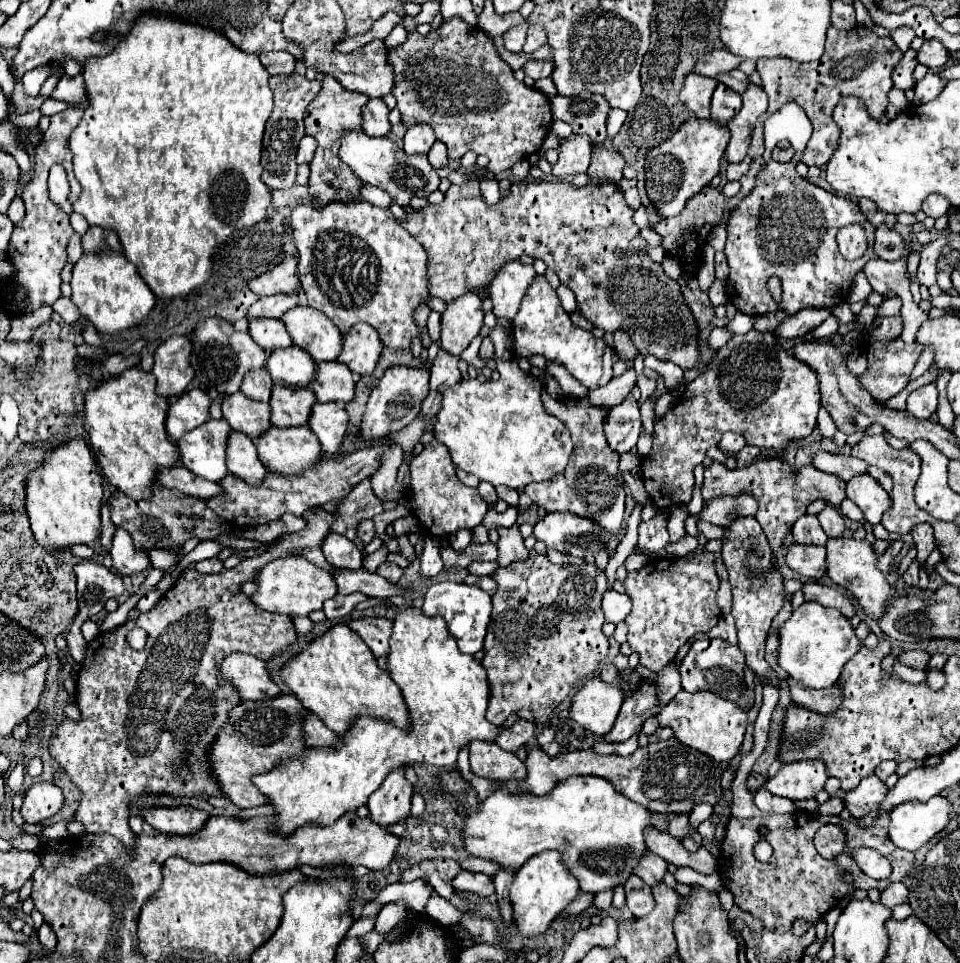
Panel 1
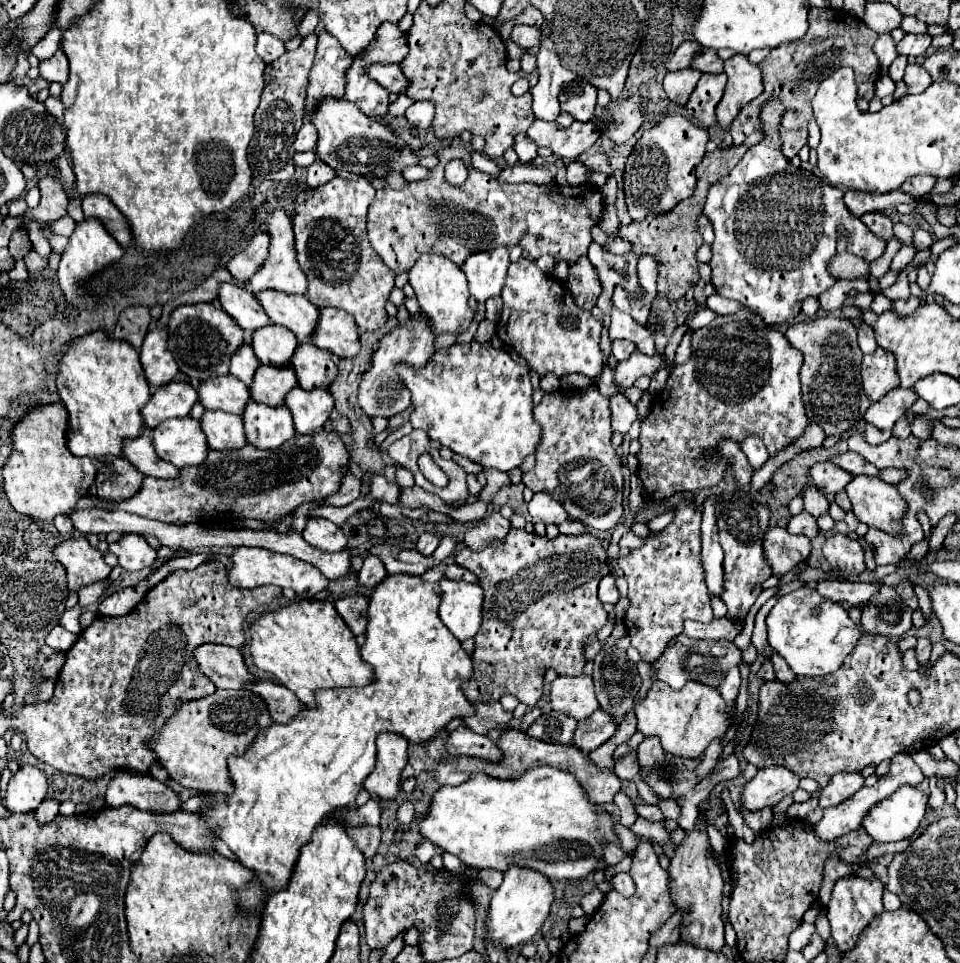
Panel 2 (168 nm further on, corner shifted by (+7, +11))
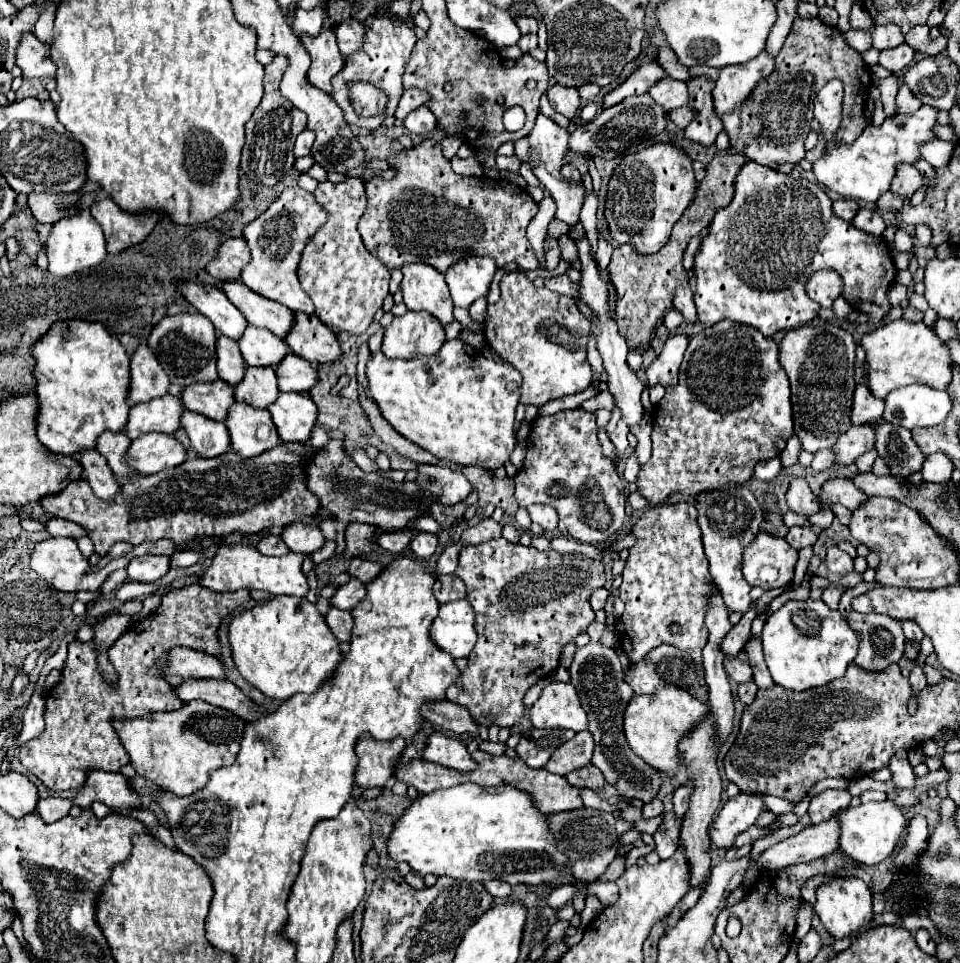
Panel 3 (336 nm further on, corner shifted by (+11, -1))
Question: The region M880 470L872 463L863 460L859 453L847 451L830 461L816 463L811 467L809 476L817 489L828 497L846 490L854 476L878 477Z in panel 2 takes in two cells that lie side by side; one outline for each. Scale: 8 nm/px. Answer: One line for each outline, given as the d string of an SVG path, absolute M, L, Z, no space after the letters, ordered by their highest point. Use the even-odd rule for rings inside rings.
M847 451L830 459L830 462L835 463L844 471L852 473L853 476L864 475L866 477L878 477L880 470L872 463L868 463L863 460L863 457L859 456L859 453L854 451Z
M830 461L816 463L809 472L810 479L817 489L828 497L846 490L847 484L854 479L852 473L844 471L841 467Z

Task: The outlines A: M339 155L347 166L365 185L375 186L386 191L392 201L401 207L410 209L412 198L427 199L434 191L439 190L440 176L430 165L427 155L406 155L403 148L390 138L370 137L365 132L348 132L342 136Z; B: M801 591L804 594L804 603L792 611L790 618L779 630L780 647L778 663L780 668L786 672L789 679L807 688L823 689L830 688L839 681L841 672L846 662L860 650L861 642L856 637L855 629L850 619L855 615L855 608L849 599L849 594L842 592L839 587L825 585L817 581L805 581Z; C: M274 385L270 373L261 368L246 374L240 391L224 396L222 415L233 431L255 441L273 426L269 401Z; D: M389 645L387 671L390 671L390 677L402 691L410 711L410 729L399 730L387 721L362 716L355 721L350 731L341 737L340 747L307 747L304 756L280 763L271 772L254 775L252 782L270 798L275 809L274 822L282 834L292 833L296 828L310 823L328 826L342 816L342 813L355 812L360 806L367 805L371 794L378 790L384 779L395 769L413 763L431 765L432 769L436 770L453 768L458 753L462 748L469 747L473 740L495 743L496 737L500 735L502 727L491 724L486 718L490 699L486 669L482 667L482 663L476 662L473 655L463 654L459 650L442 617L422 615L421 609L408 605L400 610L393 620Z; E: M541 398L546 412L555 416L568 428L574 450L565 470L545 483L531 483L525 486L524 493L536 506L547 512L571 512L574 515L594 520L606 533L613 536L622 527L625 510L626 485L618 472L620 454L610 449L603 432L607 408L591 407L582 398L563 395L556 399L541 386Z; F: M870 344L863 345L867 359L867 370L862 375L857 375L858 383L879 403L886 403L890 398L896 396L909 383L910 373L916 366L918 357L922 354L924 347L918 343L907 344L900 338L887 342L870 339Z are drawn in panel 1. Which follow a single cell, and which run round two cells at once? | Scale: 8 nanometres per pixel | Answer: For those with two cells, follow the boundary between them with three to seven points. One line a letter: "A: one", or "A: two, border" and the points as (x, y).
A: one
B: two, border (805, 601), (813, 600), (833, 607), (849, 619)
C: two, border (240, 390), (251, 399), (268, 403)
D: one
E: one
F: one

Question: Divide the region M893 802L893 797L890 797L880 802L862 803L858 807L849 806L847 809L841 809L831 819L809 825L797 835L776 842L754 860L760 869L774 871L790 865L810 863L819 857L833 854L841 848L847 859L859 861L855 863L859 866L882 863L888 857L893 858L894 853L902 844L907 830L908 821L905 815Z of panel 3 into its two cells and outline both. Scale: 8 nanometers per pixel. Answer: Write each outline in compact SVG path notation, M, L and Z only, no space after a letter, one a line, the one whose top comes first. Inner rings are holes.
M893 797L880 802L862 803L858 807L841 809L836 814L840 819L839 848L847 859L859 861L857 865L876 865L888 857L893 858L894 853L904 840L908 821L901 809L893 803Z
M833 816L827 821L805 827L795 836L776 842L754 860L760 869L768 871L810 863L838 851L839 838L840 819Z

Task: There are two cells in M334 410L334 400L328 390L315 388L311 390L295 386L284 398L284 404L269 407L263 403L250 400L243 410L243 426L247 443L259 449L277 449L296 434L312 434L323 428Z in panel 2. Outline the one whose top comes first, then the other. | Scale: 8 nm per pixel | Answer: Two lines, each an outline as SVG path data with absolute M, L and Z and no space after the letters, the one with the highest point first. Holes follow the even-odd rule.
M295 386L284 398L284 405L291 411L296 434L312 434L323 428L334 410L334 400L328 390L311 390Z
M250 400L245 405L241 420L247 443L259 449L277 449L296 436L291 411L284 404L269 407Z

